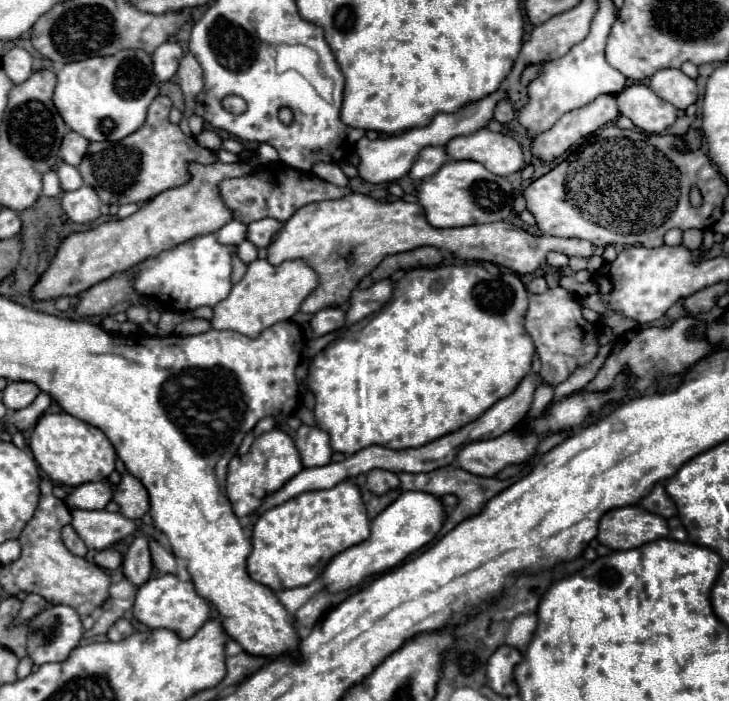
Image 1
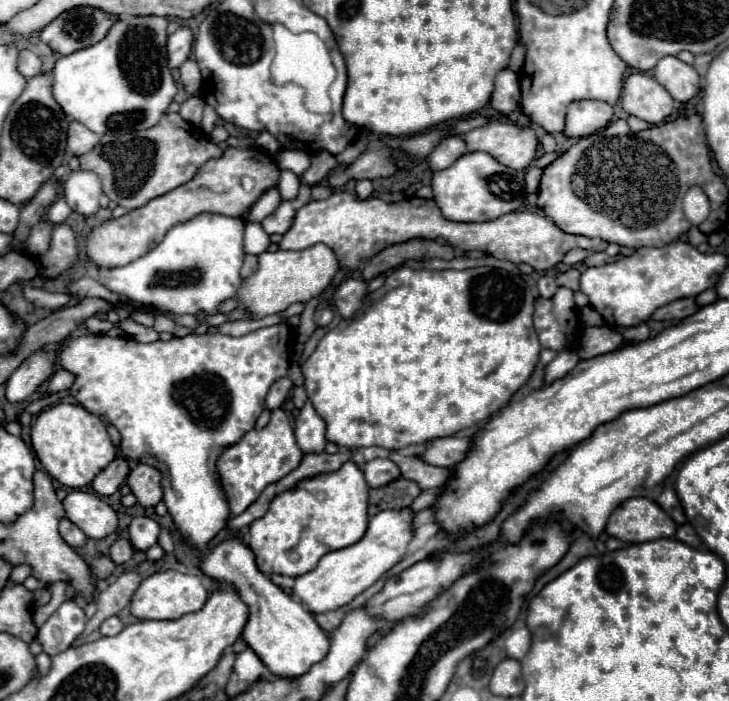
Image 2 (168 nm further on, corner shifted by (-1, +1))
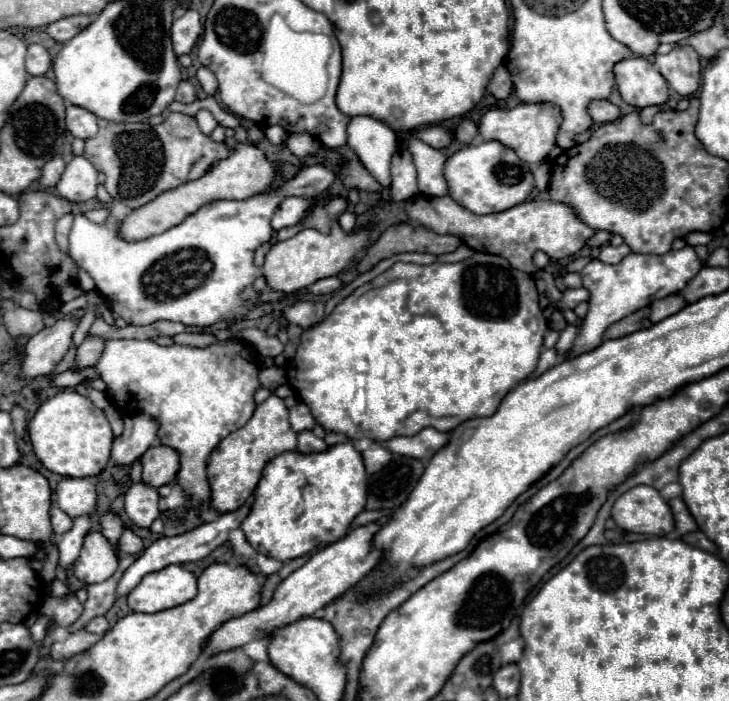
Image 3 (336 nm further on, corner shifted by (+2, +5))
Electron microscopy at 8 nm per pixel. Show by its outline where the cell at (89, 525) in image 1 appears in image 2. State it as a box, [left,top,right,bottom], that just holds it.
[63,491,117,539]

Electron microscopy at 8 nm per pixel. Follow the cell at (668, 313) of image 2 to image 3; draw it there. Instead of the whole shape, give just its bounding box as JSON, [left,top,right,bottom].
[602,307,650,339]

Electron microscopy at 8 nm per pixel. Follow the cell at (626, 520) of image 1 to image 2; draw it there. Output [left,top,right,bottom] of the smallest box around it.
[605,497,677,543]

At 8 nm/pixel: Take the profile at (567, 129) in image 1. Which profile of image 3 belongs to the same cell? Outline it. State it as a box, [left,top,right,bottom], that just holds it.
[588,101,620,125]

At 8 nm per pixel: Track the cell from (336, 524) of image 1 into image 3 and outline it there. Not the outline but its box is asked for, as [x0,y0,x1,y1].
[242,443,366,563]

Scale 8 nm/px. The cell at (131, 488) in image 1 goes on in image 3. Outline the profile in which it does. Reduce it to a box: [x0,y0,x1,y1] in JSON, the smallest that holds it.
[142,445,178,487]

